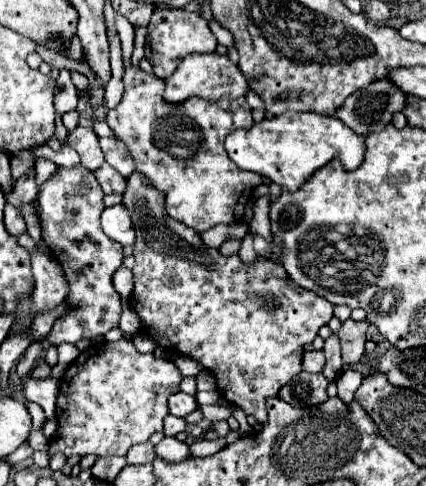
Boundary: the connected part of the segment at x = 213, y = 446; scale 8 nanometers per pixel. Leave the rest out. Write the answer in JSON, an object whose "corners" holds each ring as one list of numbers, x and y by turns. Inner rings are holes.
{"corners":[[197,439,193,445,191,445,191,455,213,455,217,453,219,449,223,449,227,445,225,439,215,439,215,441,207,441,207,439]]}

